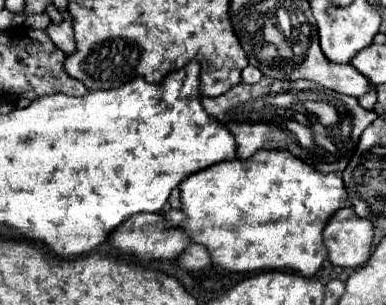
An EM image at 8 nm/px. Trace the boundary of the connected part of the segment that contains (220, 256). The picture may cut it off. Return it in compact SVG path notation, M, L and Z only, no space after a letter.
M257 151L253 157L249 157L249 161L239 161L239 159L233 159L233 161L221 161L209 169L201 169L193 175L189 175L181 185L181 209L183 213L187 215L185 221L179 225L181 231L185 231L189 235L189 239L193 243L201 243L207 247L209 255L211 255L211 263L215 267L223 267L225 271L231 271L231 273L247 273L247 271L297 271L305 277L311 277L315 275L319 269L321 269L321 263L327 259L327 249L323 245L323 229L329 221L329 217L341 209L341 207L349 207L349 199L347 199L347 191L343 187L343 181L339 175L335 173L329 173L329 175L323 175L323 173L317 173L313 167L309 167L307 163L303 163L301 159L297 159L295 155L291 155L289 151Z

